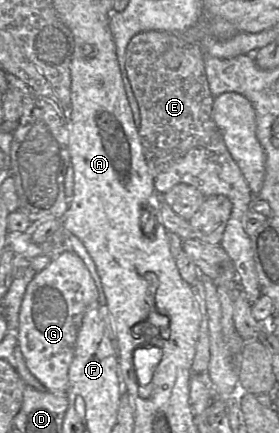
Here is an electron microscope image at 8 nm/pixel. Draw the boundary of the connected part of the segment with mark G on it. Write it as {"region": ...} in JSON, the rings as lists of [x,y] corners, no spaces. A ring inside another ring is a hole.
{"region":[[[69,250],[52,258],[28,283],[19,311],[17,345],[28,370],[47,391],[66,393],[77,334],[84,314],[93,306],[99,306],[98,290],[83,261]]]}

